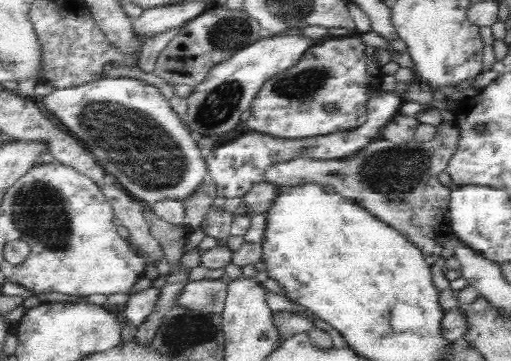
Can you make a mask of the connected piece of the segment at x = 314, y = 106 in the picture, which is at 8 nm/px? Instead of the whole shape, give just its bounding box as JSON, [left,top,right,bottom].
[243,33,385,140]

